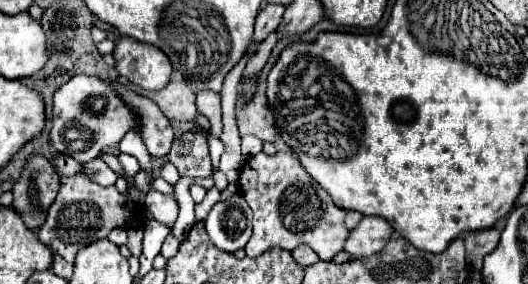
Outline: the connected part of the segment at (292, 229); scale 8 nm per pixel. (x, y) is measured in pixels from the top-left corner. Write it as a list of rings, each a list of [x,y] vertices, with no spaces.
[[[264,152],[250,158],[240,172],[240,190],[254,212],[254,234],[246,244],[246,256],[256,258],[270,246],[292,250],[298,244],[308,244],[320,260],[332,260],[350,234],[344,226],[346,212],[334,206],[326,190],[306,174],[294,152],[278,152],[266,156]]]

